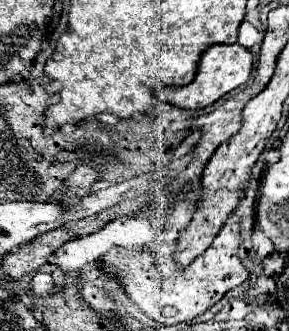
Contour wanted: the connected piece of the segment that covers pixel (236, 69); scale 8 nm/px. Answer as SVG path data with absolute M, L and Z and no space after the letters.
M235 43L235 45L213 45L203 53L199 71L189 85L185 85L185 87L163 87L155 95L161 101L171 103L171 105L181 107L181 109L193 109L193 111L205 109L207 105L213 105L217 99L221 99L225 93L233 91L235 87L245 85L251 77L251 71L253 71L251 51L247 51L239 43Z

